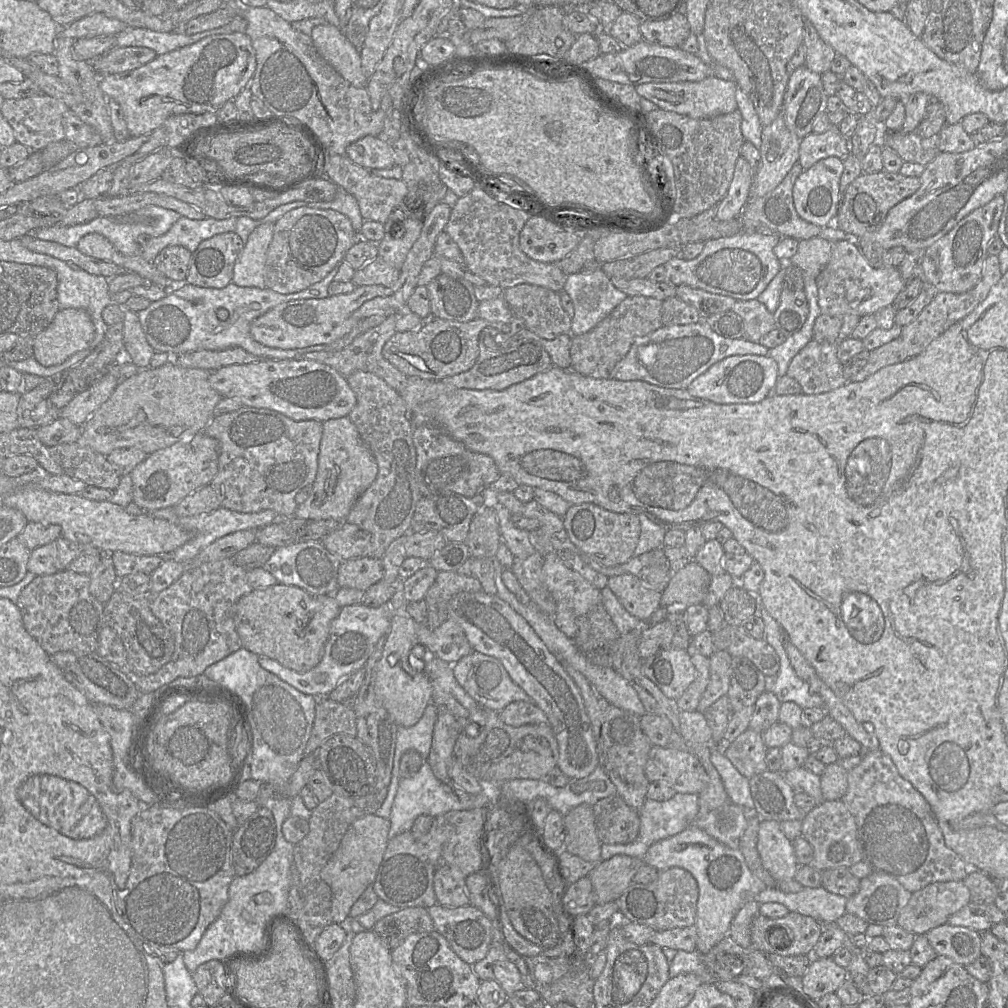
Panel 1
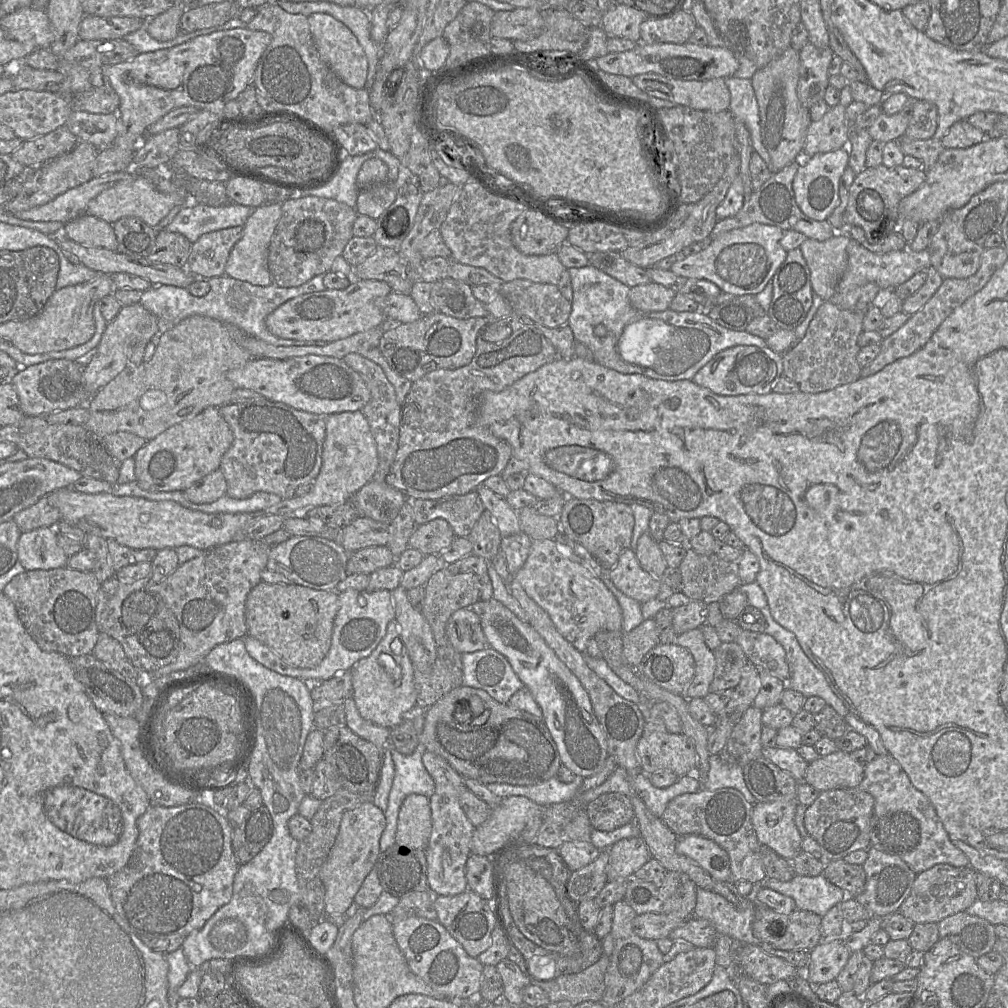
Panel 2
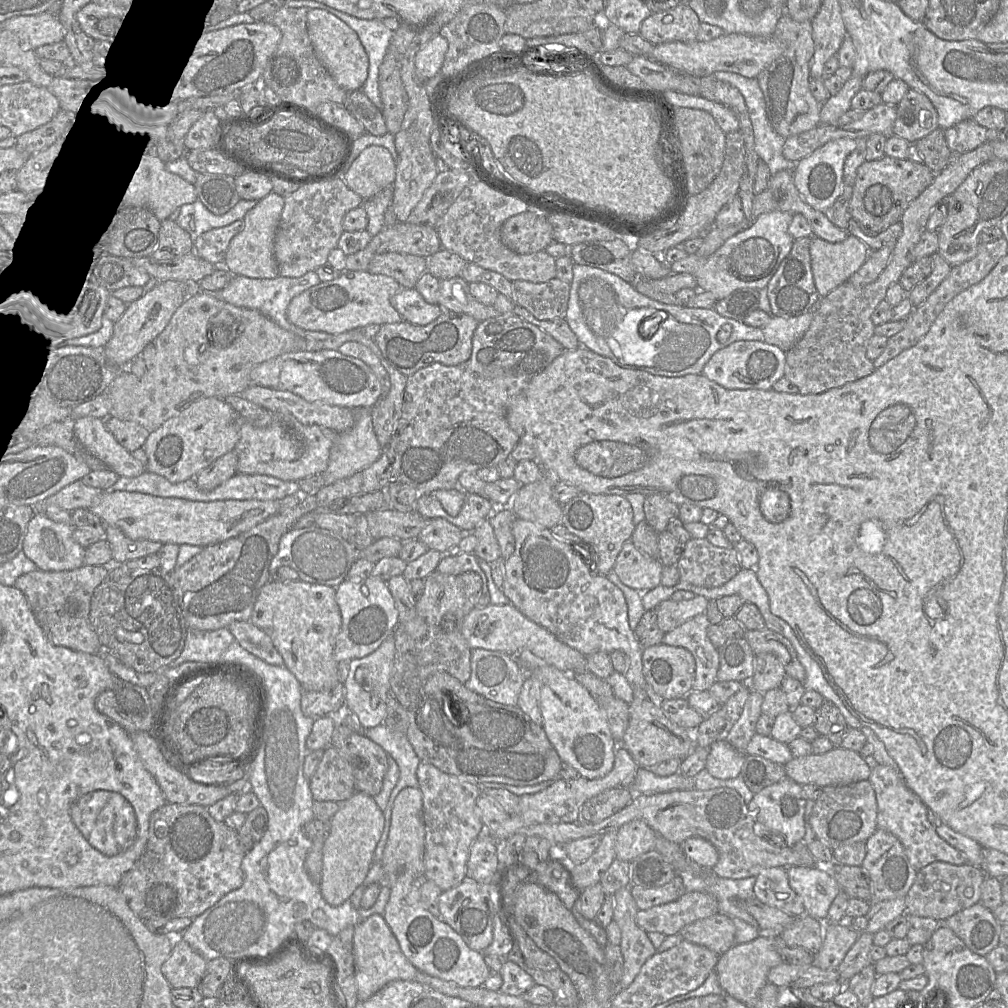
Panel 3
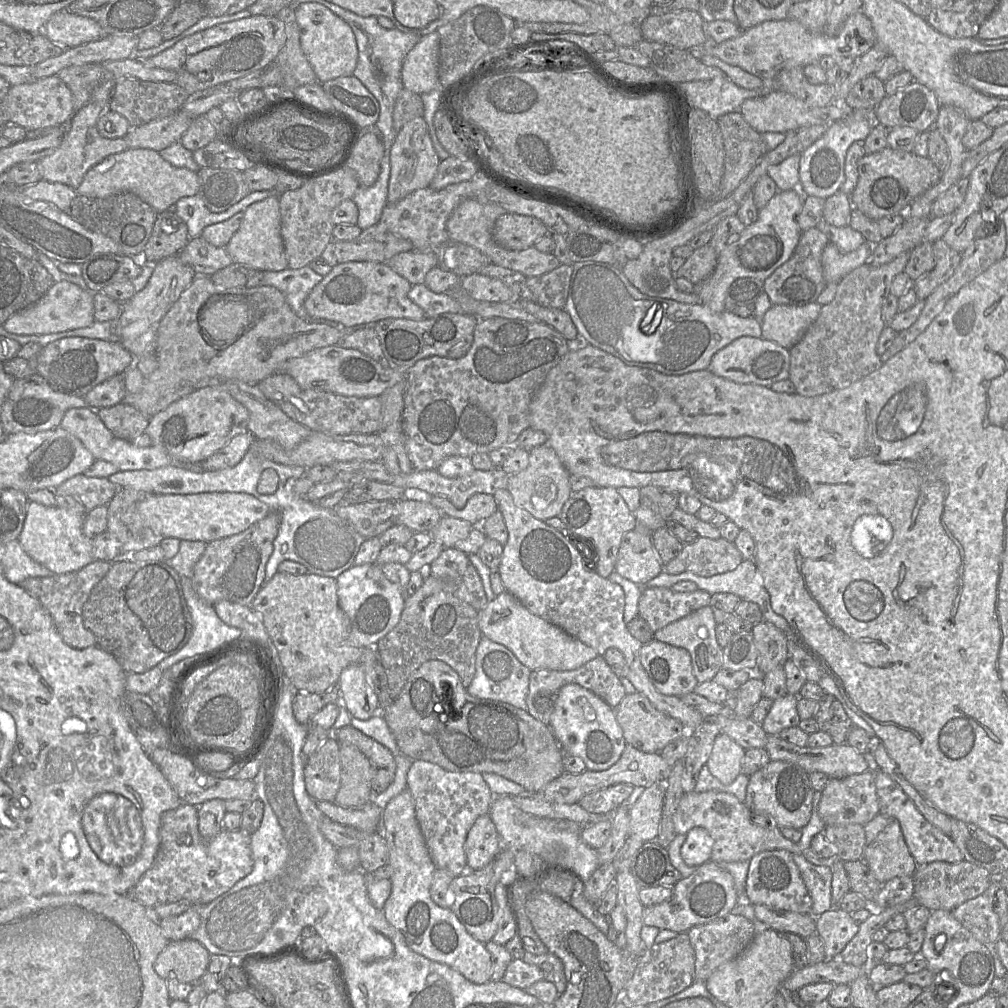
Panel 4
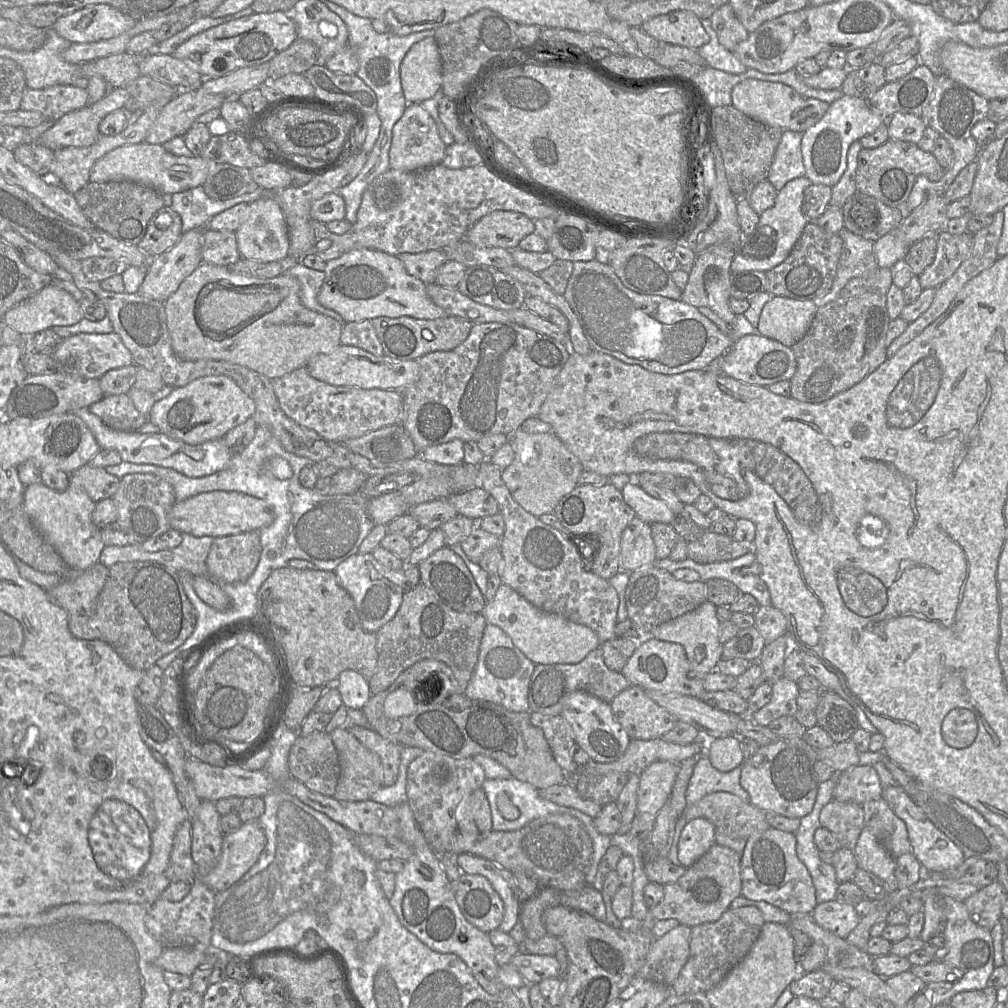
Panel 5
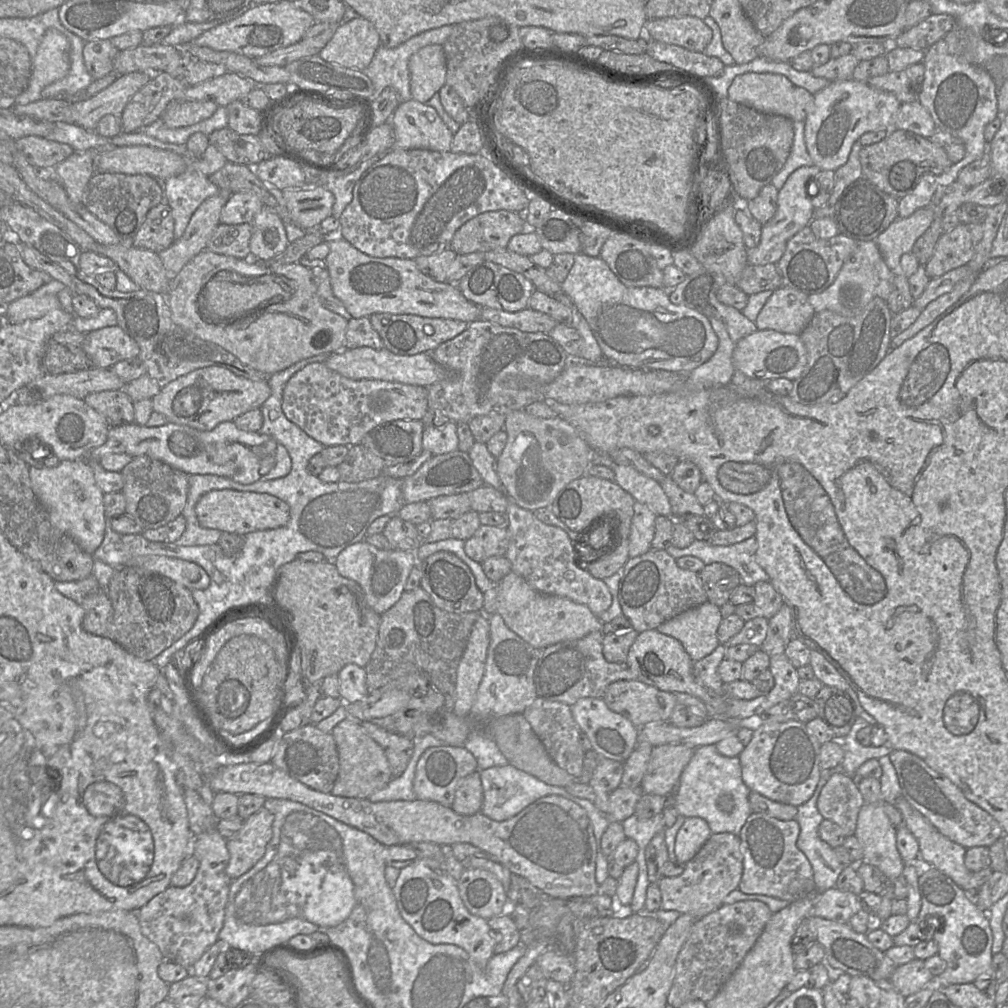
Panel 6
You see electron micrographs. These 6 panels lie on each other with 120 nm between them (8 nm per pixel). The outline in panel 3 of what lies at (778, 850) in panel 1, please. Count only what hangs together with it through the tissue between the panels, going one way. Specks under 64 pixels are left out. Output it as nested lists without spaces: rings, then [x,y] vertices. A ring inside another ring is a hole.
[[[785,777],[754,794],[748,810],[754,821],[782,833],[792,848],[805,835],[805,805],[802,786]]]

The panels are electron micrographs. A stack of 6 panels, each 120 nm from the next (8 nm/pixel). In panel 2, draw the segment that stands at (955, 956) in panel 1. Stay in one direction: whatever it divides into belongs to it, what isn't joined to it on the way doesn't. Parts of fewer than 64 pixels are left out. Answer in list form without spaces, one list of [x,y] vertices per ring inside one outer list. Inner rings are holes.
[[[965,911],[948,916],[937,925],[939,938],[948,938],[975,959],[992,951],[997,939],[995,926]]]

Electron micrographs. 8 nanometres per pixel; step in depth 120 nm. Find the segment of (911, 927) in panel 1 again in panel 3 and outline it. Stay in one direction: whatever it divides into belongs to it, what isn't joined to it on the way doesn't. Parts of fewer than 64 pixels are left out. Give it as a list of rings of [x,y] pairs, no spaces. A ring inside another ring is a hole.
[[[936,861],[916,873],[916,878],[905,897],[906,915],[944,921],[955,913],[980,902],[981,885],[987,875],[969,863],[954,865]]]

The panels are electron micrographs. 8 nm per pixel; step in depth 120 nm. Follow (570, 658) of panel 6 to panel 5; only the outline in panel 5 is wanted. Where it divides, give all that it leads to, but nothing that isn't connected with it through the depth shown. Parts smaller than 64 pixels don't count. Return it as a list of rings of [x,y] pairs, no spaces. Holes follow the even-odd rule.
[[[599,646],[576,664],[536,664],[529,684],[529,712],[559,715],[565,697],[576,690],[586,691],[610,704],[620,692],[630,685],[621,672],[613,671],[606,666],[601,646]]]

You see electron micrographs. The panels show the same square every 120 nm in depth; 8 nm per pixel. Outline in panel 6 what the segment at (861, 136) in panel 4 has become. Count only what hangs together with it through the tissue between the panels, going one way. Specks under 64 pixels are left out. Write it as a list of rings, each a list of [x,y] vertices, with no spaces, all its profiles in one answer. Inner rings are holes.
[[[854,79],[831,82],[827,87],[813,95],[813,101],[807,106],[804,138],[807,151],[814,165],[822,170],[835,171],[844,165],[849,157],[853,144],[866,132],[893,129],[896,115],[901,107],[900,101],[892,93],[872,88],[868,83]]]

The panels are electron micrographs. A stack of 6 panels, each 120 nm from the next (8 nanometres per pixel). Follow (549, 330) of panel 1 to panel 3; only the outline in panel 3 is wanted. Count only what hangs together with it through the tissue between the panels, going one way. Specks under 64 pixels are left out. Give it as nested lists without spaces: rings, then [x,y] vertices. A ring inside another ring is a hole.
[[[558,277],[542,283],[512,282],[514,305],[524,307],[539,320],[565,319],[571,284]]]

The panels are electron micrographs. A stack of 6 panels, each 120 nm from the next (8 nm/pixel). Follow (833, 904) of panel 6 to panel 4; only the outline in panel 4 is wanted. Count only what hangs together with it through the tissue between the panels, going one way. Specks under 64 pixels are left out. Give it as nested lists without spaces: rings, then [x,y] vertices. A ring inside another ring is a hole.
[[[838,906],[815,917],[816,933],[824,943],[825,958],[831,959],[839,954],[859,929],[850,915]]]

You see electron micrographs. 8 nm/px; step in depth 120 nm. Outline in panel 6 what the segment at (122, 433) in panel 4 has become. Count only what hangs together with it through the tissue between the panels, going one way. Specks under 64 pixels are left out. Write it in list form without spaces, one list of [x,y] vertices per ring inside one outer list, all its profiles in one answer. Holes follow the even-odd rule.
[[[125,389],[94,392],[84,401],[105,419],[109,427],[135,422],[133,401]]]

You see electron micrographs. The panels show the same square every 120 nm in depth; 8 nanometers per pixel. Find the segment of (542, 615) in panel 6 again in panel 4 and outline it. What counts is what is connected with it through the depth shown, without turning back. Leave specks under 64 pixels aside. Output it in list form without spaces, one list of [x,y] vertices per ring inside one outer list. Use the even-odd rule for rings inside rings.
[[[507,591],[497,595],[478,613],[482,636],[507,647],[531,671],[574,670],[594,659],[597,652],[558,626],[531,613]]]

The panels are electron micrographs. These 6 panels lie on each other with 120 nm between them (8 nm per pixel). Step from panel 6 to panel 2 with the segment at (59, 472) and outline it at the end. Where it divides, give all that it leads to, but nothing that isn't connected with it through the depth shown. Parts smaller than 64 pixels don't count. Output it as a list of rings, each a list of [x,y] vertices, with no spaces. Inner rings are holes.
[[[42,527],[21,533],[17,559],[25,570],[50,570],[65,567],[68,556],[58,545],[56,528]]]

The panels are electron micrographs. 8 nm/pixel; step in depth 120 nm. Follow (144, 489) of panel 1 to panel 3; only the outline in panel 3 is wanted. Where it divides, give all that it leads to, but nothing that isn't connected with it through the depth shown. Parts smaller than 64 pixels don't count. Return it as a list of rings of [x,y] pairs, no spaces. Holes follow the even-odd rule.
[[[207,397],[192,403],[149,433],[142,445],[147,455],[146,471],[172,483],[194,478],[219,457],[234,450],[240,439],[241,419],[228,402],[219,397]]]

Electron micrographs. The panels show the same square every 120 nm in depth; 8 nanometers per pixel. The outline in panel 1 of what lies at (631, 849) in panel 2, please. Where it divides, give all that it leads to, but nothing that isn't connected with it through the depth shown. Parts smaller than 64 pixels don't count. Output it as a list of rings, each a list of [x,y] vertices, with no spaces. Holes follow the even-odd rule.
[[[620,854],[596,864],[588,875],[595,895],[595,904],[618,901],[643,864],[643,859]]]

